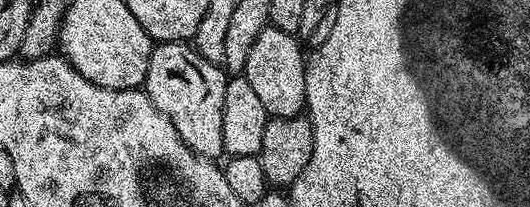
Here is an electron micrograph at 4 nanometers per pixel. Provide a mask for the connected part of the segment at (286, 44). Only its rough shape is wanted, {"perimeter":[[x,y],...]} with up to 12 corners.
{"perimeter":[[267,27],[244,77],[269,117],[305,109],[307,53]]}

